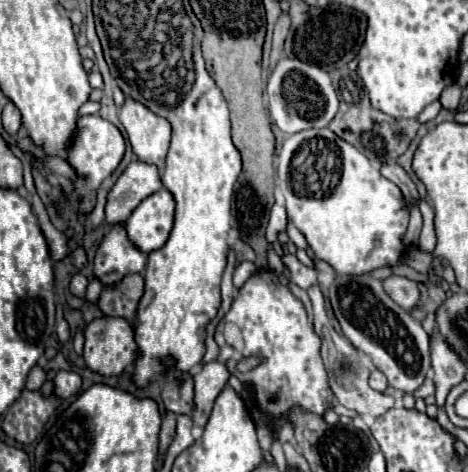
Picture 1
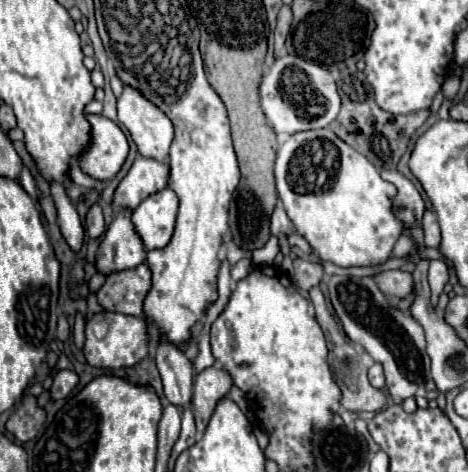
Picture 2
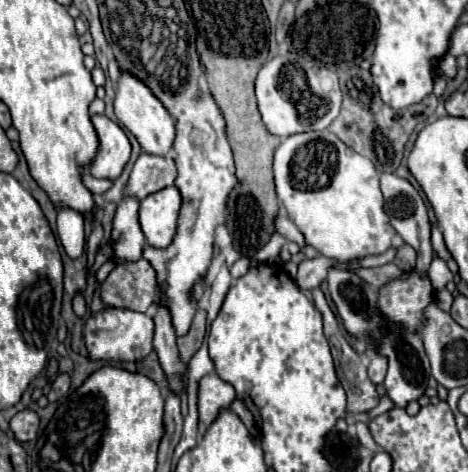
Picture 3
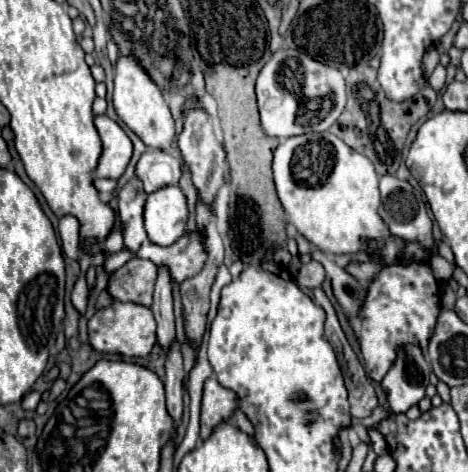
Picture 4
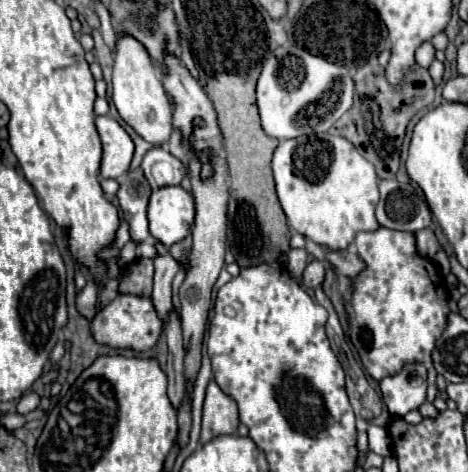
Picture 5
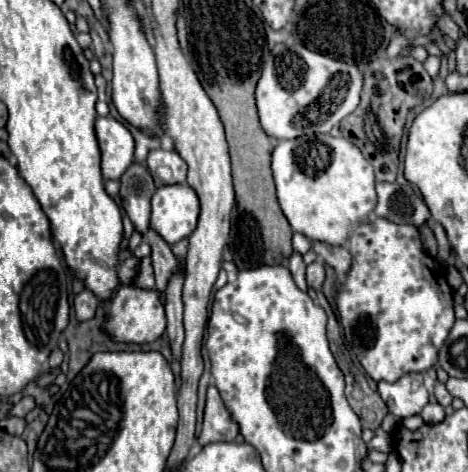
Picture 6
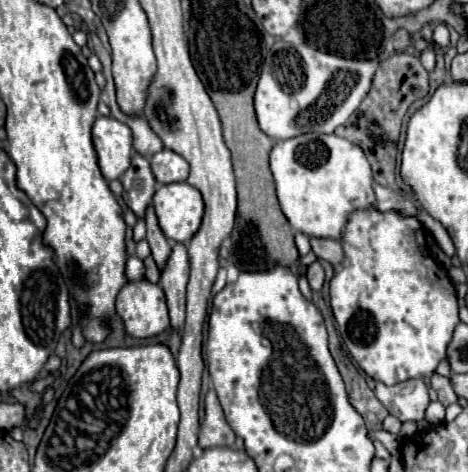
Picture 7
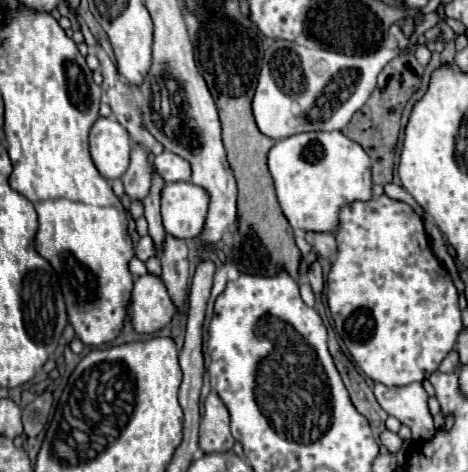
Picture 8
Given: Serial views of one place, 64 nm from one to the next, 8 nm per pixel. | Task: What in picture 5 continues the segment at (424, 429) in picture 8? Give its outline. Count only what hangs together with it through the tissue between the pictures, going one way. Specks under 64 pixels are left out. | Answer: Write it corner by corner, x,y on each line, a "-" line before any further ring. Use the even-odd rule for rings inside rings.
408,364
398,376
380,380
382,400
394,418
418,410
426,402
426,366

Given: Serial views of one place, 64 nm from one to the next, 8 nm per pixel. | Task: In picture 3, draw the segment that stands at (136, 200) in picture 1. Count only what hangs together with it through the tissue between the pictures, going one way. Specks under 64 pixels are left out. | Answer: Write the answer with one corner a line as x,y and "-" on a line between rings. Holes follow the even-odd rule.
142,154
130,174
126,192
134,194
138,200
144,200
148,194
158,192
166,186
172,186
176,180
176,162
168,156

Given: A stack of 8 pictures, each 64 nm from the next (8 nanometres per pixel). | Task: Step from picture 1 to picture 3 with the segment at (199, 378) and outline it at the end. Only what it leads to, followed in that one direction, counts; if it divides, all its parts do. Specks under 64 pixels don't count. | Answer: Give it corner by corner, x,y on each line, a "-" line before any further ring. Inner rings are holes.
216,372
206,374
200,380
198,388
198,414
200,414
200,436
206,434
216,416
226,410
236,398
236,392
230,384
222,382

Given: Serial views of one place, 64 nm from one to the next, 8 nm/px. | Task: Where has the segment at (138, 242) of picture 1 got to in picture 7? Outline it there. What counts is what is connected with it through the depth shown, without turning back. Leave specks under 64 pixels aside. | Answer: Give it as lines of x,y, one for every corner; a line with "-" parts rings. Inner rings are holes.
186,182
160,186
154,194
154,206
162,232
174,242
190,240
202,224
204,198

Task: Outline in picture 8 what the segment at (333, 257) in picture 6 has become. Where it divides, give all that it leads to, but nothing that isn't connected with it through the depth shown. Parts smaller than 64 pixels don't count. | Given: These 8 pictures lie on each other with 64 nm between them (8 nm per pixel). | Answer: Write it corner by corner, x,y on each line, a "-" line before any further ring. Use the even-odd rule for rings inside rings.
306,232
304,238
324,258
332,258
332,254
336,252
336,240
334,240
332,232

